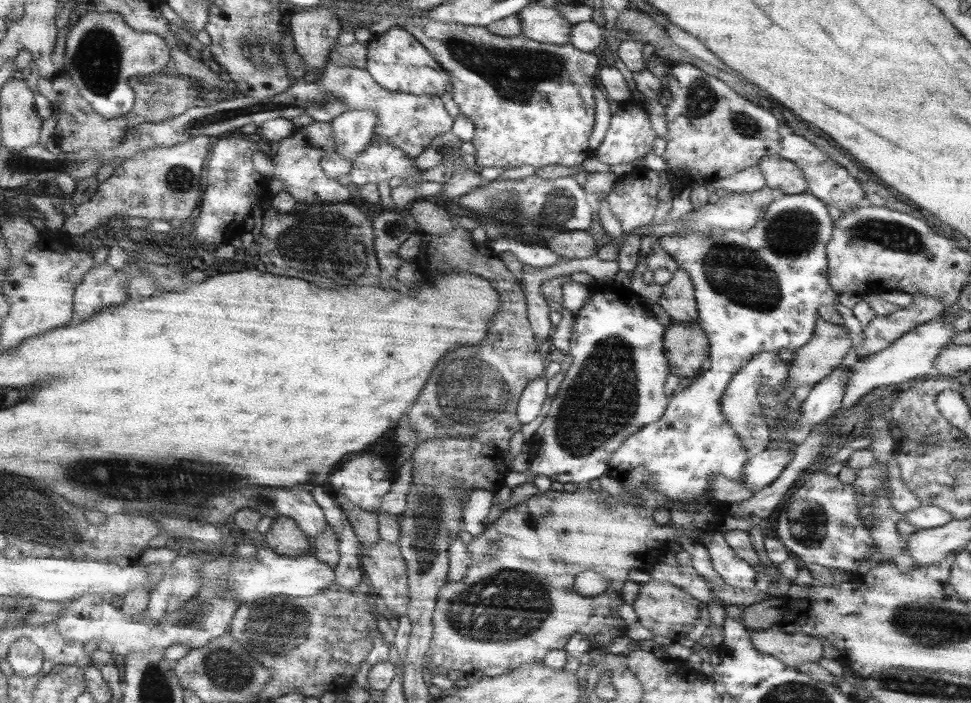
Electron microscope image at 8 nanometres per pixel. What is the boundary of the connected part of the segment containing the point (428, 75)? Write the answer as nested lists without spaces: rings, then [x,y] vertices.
[[[395,27],[383,34],[375,33],[373,37],[367,42],[369,62],[366,69],[383,88],[417,96],[441,97],[447,91],[454,96],[453,82],[447,70],[407,29]]]

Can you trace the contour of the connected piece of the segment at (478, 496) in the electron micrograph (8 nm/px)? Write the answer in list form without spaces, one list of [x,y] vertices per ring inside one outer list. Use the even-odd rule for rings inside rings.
[[[475,489],[471,491],[469,499],[463,504],[463,532],[469,532],[472,537],[482,534],[485,529],[484,520],[494,495],[496,492],[492,490]]]

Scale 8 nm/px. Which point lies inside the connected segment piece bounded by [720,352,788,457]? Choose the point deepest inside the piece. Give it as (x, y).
(739, 405)

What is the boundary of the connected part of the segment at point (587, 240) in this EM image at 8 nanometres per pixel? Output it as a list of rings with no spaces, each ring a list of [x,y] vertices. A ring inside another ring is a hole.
[[[587,230],[559,232],[550,236],[544,246],[565,259],[587,258],[597,252],[597,246]]]

